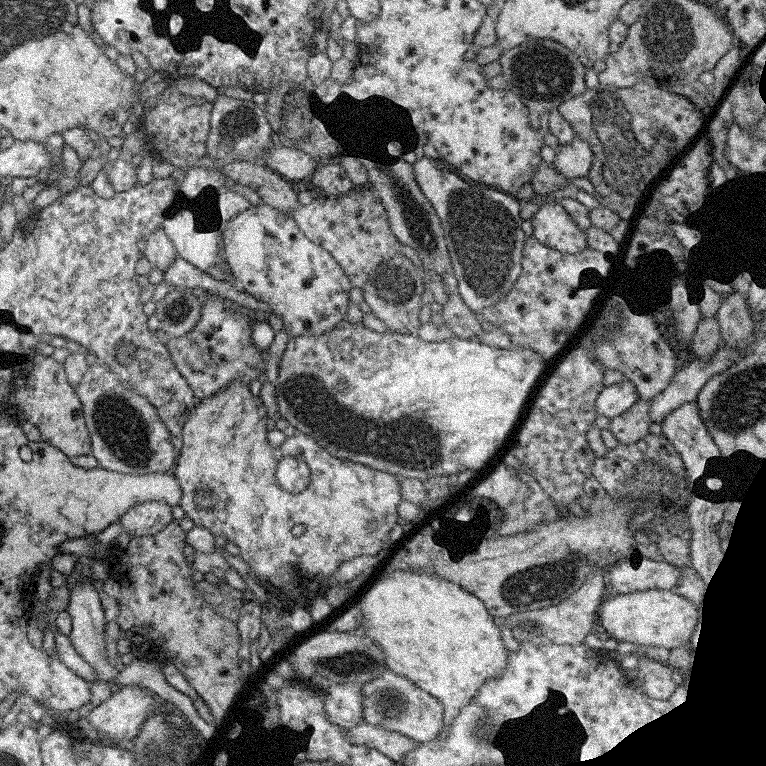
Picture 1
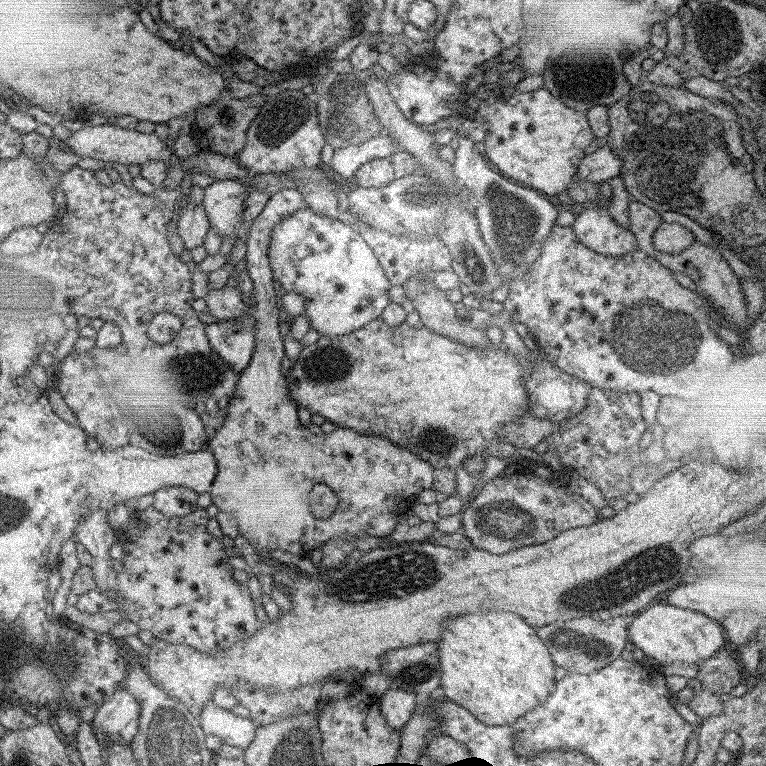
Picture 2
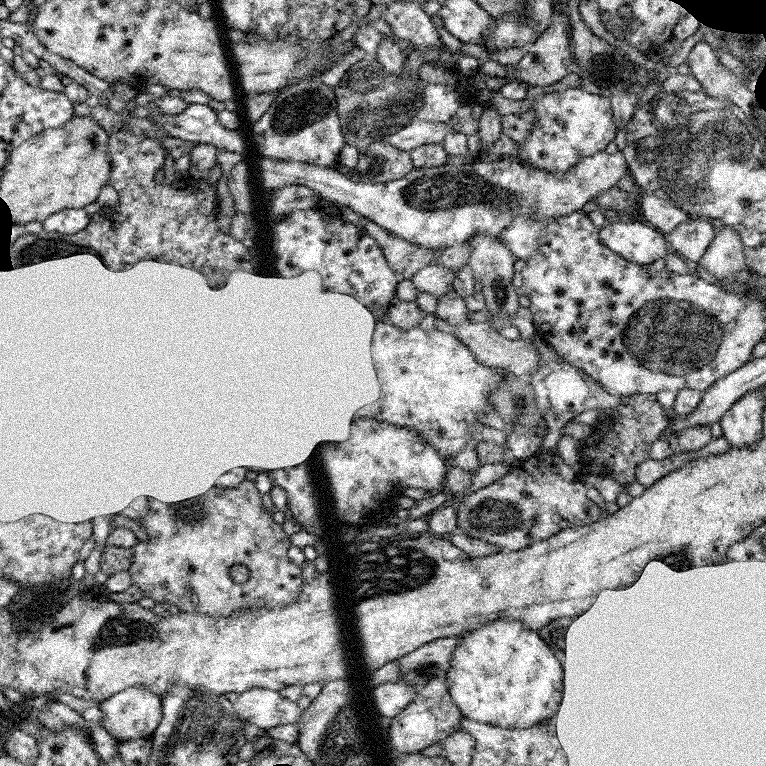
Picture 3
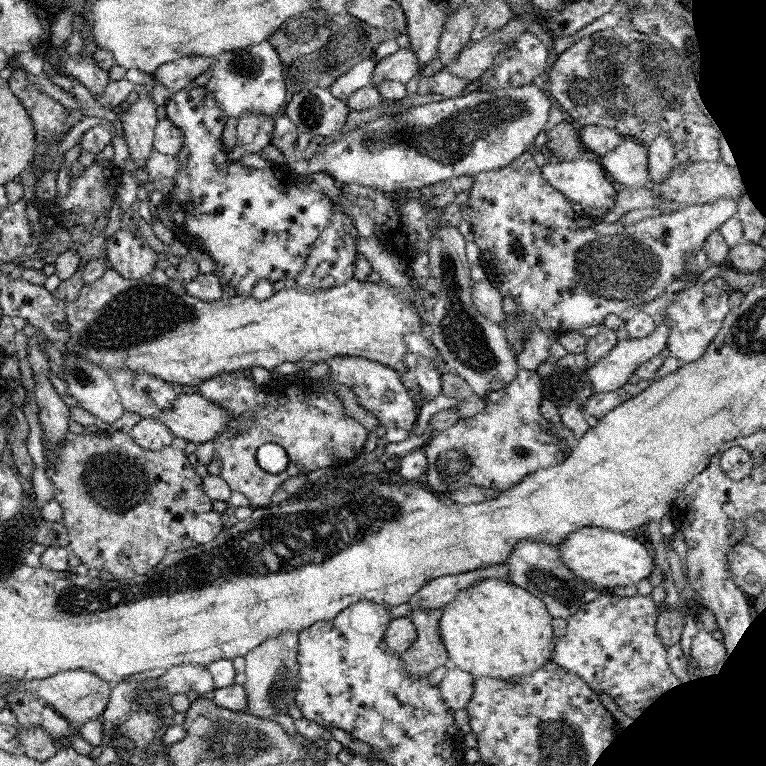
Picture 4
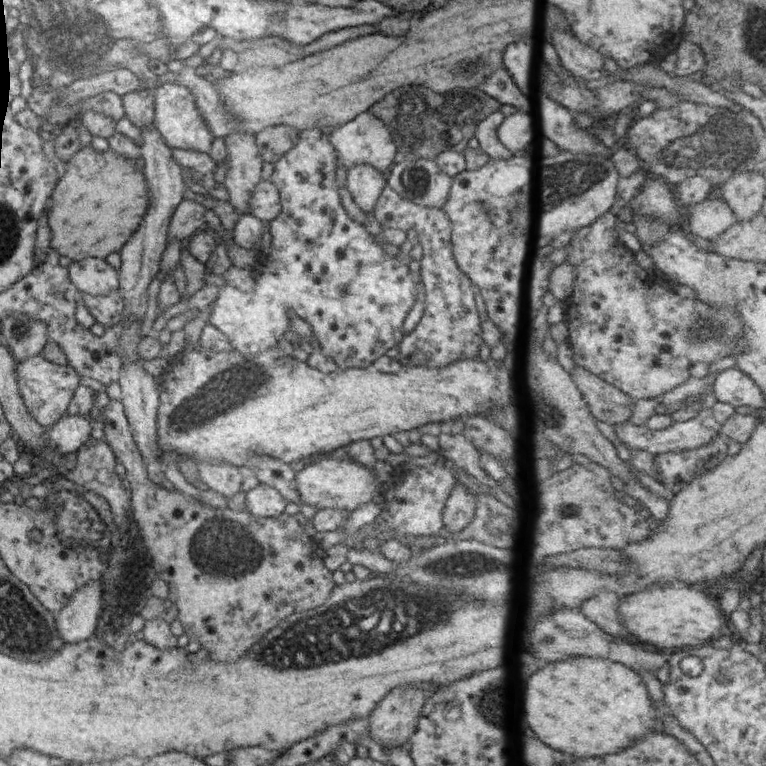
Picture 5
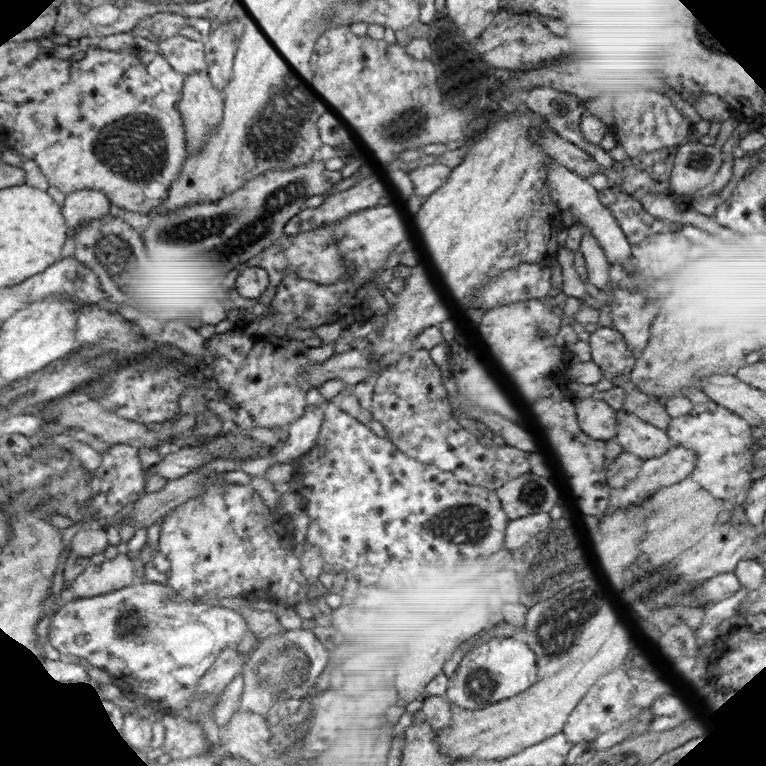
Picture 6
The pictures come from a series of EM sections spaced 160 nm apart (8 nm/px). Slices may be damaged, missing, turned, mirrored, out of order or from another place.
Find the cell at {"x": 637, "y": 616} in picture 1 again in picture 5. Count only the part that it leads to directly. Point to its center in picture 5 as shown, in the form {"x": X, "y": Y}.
{"x": 677, "y": 617}

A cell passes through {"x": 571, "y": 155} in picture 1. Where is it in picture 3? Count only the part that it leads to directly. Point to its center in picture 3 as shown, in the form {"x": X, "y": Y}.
{"x": 444, "y": 207}

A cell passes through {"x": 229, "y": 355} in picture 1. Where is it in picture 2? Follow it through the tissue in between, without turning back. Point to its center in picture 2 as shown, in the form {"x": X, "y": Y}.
{"x": 234, "y": 340}

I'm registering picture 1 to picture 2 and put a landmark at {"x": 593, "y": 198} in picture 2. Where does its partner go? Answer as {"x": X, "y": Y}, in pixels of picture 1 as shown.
{"x": 557, "y": 199}

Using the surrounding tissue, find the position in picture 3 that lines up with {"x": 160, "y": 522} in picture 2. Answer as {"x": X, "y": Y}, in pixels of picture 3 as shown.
{"x": 204, "y": 500}

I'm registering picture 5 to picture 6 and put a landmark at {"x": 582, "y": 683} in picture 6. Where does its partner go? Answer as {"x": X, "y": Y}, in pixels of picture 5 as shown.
{"x": 498, "y": 6}

